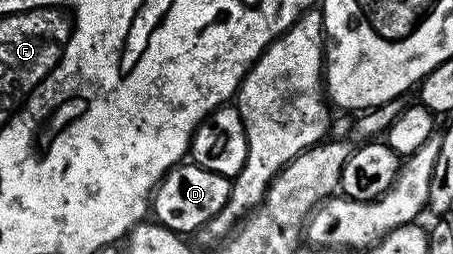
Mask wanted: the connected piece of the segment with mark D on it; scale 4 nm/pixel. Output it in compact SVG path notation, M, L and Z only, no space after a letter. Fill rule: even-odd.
M181 163L174 169L169 169L164 174L164 180L159 182L154 196L158 203L150 203L151 212L160 225L172 230L175 234L187 235L195 231L203 230L204 225L230 199L232 194L232 181L222 175L214 175L214 171L206 171L195 163ZM162 201L168 201L170 205L162 205Z

